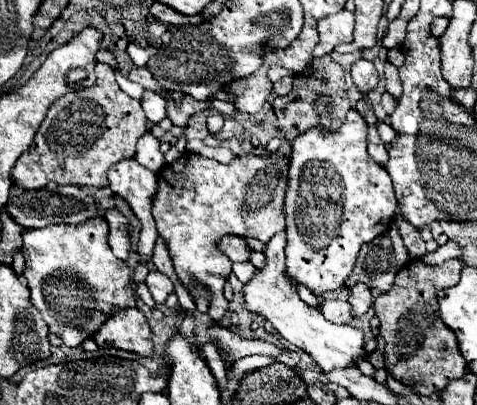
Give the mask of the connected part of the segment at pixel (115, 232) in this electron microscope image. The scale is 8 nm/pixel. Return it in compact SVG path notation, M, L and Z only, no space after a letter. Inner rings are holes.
M109 209L105 215L103 215L109 223L109 247L111 251L115 253L115 257L127 261L129 253L131 251L131 243L129 243L129 237L131 237L131 223L125 215L121 215L117 209Z

